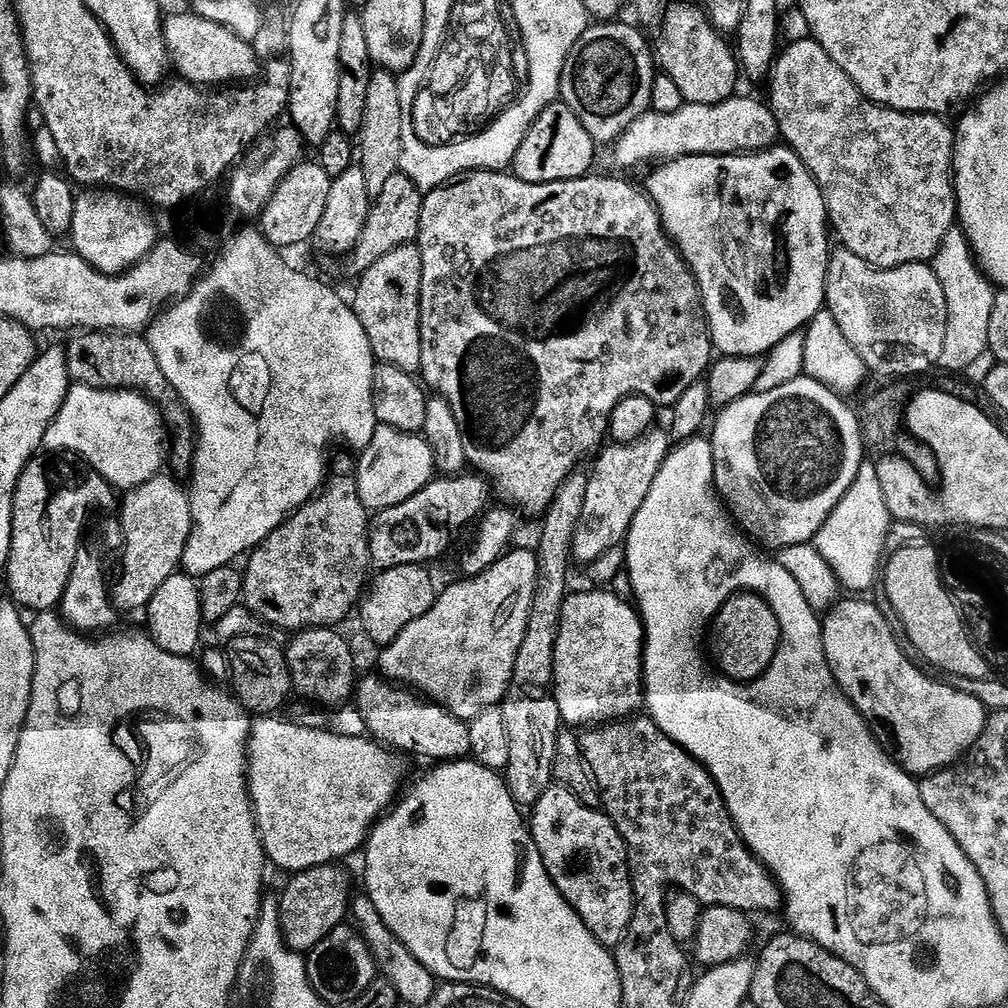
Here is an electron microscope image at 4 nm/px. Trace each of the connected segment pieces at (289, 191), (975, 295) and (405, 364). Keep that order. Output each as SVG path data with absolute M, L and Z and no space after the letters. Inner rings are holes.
M301 162L286 174L286 178L276 188L258 220L259 231L277 250L292 248L295 244L304 244L313 239L318 230L318 222L322 222L322 213L326 211L326 198L330 198L330 186L333 177L322 170L318 162Z
M954 226L946 234L938 254L930 262L934 274L946 294L946 338L942 345L939 367L948 374L964 374L971 364L980 360L980 355L988 352L990 314L993 313L997 289L980 270L971 246L959 226Z
M404 244L400 248L390 250L374 262L359 277L360 285L356 288L356 297L350 303L356 311L358 322L362 322L362 330L366 330L366 338L370 338L370 350L380 364L389 364L403 372L419 373L422 362L422 330L420 329L420 291L422 290L422 254L416 244Z

